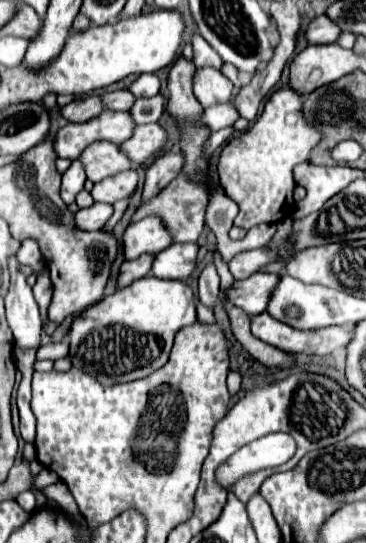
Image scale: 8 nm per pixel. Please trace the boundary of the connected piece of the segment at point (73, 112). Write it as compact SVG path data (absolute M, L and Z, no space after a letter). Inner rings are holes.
M82 96L82 98L74 98L70 104L66 104L60 114L62 118L66 118L68 122L86 122L94 116L98 116L104 110L100 96Z

